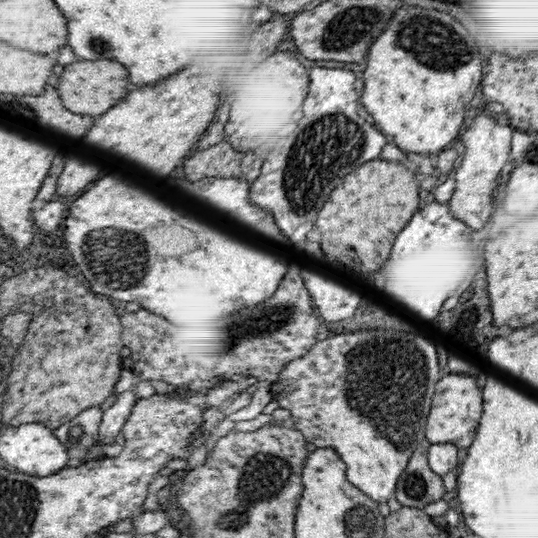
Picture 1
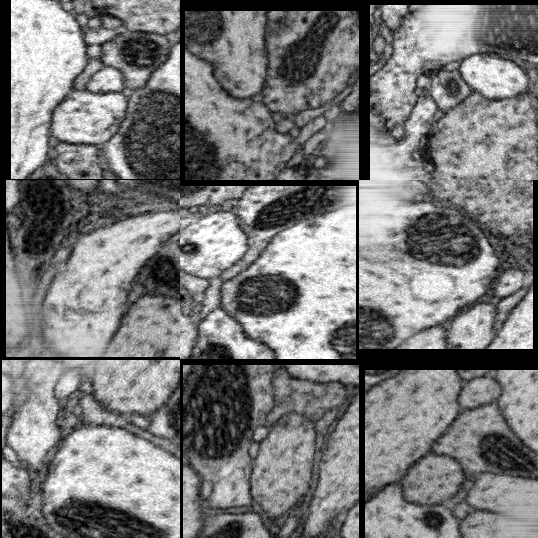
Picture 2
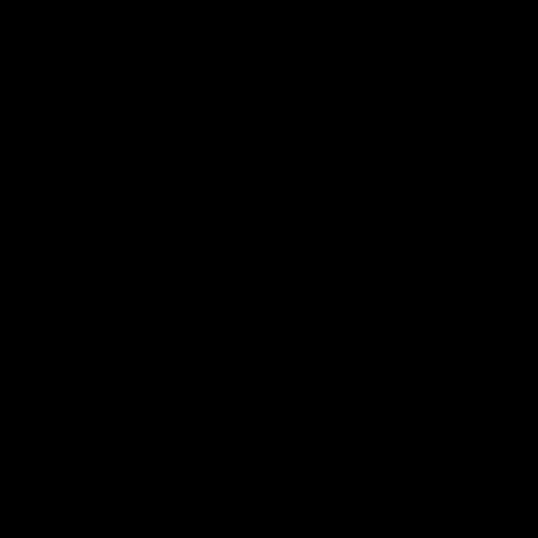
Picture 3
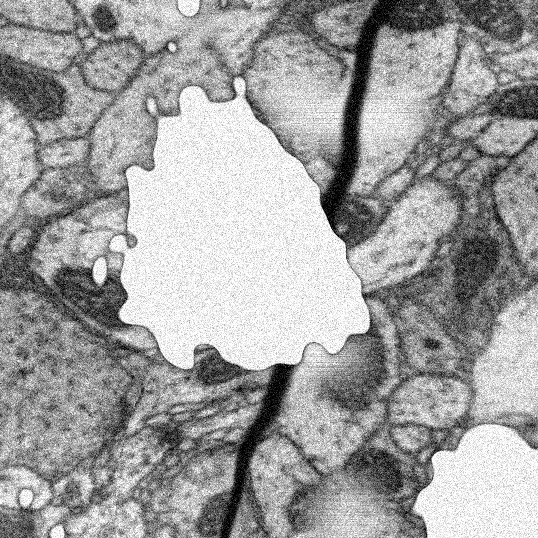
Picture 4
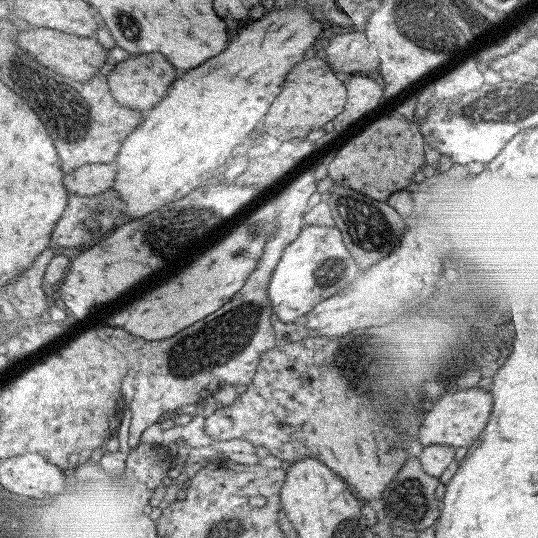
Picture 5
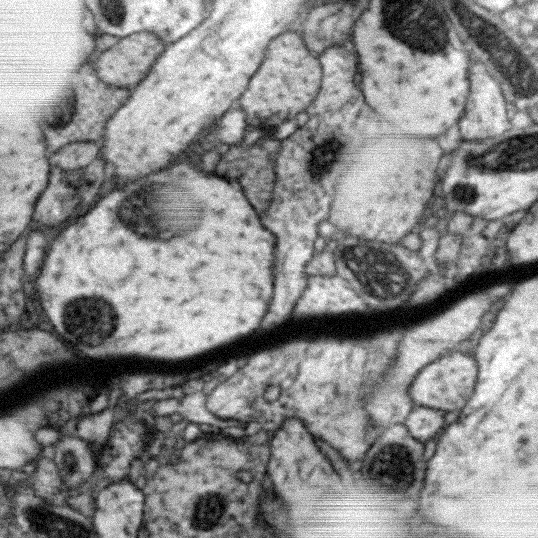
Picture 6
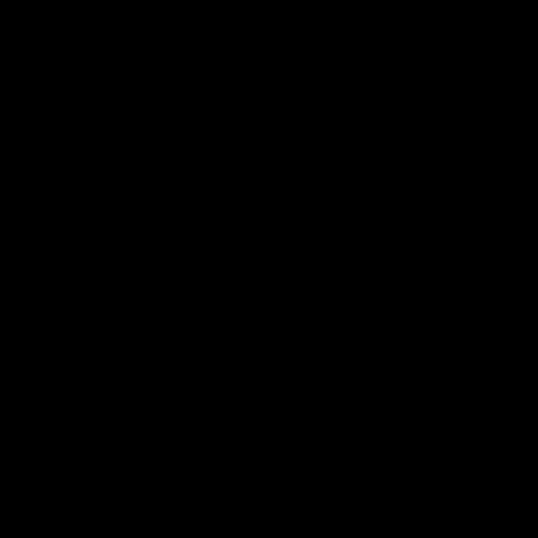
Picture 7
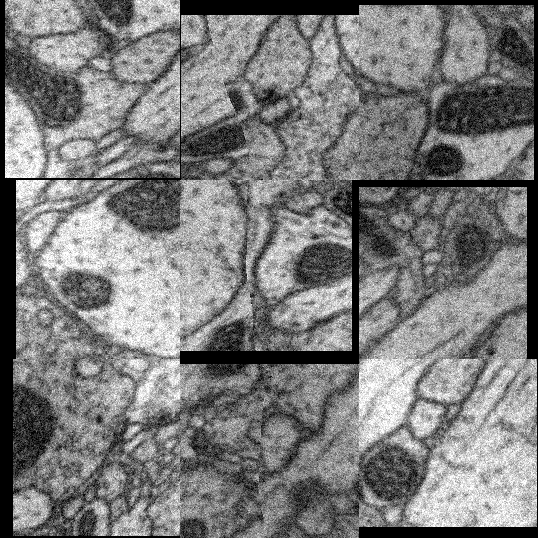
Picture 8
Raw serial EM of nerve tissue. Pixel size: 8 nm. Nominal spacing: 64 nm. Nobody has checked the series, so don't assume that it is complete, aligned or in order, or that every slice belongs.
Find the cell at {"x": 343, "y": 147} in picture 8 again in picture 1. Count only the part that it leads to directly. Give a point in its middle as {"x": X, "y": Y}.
{"x": 361, "y": 227}

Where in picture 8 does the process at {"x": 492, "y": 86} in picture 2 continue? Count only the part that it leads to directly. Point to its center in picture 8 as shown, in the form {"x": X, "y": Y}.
{"x": 22, "y": 513}

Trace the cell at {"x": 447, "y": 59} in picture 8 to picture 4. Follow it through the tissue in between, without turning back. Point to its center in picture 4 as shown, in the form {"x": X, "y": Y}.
{"x": 471, "y": 86}

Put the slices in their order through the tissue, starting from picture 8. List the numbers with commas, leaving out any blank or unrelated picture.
8, 6, 5, 4, 2, 1

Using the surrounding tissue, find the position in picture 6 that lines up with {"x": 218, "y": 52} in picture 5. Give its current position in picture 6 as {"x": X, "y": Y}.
{"x": 199, "y": 26}

